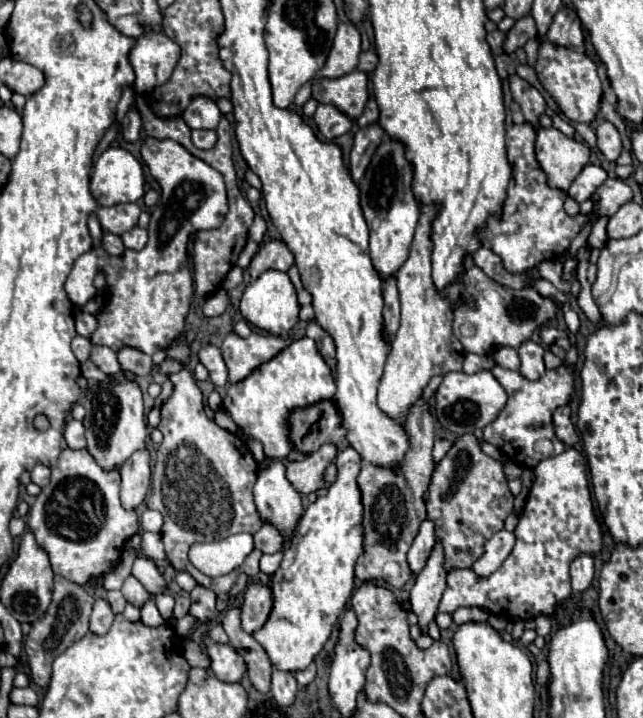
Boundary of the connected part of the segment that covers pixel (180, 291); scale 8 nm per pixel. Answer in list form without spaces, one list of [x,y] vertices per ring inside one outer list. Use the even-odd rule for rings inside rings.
[[[146,137],[140,153],[152,177],[160,183],[164,201],[150,209],[150,243],[140,253],[124,251],[122,257],[112,257],[102,247],[92,247],[74,261],[66,279],[66,293],[74,305],[88,303],[92,299],[94,275],[102,271],[106,275],[110,301],[96,315],[98,329],[92,333],[94,345],[106,345],[114,351],[134,347],[146,355],[154,355],[160,349],[168,349],[182,335],[186,325],[194,293],[186,251],[188,239],[194,231],[222,225],[228,201],[222,175],[188,153],[180,143]]]

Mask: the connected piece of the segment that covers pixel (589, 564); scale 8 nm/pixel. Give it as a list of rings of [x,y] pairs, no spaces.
[[[580,553],[570,563],[570,577],[572,577],[572,589],[584,591],[594,577],[594,557],[588,553]]]

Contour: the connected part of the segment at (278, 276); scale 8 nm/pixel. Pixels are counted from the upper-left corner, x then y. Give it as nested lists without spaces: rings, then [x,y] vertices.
[[[282,271],[262,273],[256,281],[252,281],[244,289],[244,295],[240,301],[240,311],[242,311],[242,317],[256,329],[268,331],[272,335],[286,335],[296,325],[298,311],[300,311],[296,291],[294,291],[294,285],[292,285],[288,273],[282,273]]]

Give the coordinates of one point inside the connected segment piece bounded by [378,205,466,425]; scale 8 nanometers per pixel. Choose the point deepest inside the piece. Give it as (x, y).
(424, 346)

